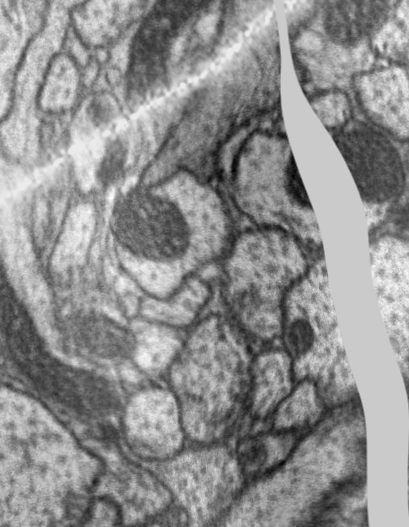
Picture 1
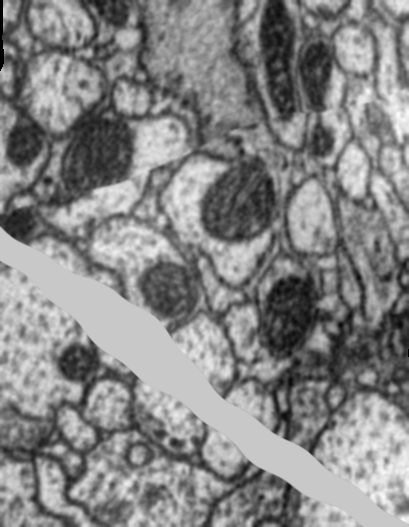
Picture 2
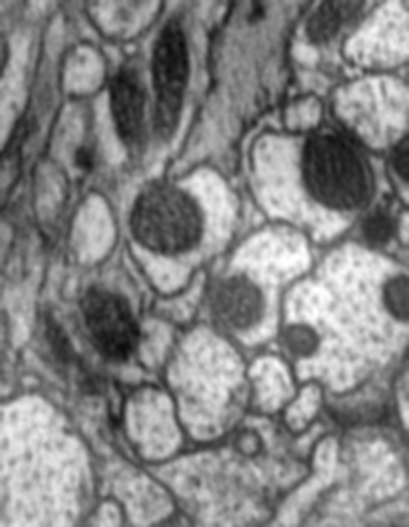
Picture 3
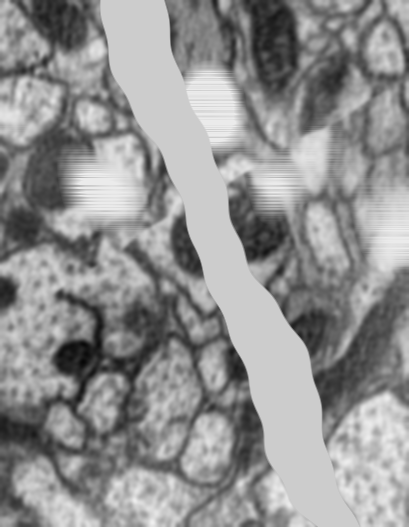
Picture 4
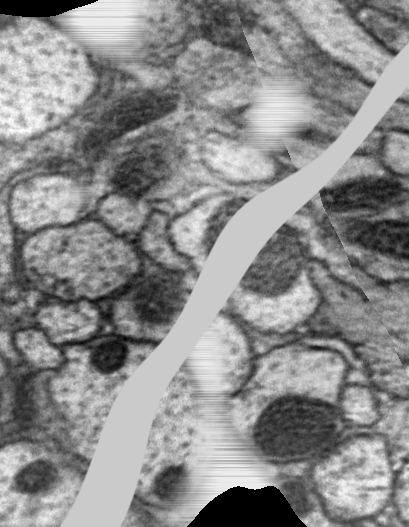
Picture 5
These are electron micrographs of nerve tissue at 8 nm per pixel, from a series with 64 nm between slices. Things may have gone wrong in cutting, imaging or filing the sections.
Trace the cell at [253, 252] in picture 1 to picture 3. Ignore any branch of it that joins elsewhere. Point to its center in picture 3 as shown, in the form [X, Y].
[246, 301]

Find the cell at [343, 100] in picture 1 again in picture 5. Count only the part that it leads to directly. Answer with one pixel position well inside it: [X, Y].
[358, 408]

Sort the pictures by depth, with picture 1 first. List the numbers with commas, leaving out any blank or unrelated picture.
1, 4, 5, 3, 2

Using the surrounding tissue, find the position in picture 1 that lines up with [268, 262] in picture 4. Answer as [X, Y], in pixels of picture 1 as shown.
[132, 260]

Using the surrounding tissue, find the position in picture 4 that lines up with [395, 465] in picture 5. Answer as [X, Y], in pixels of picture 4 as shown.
[38, 72]

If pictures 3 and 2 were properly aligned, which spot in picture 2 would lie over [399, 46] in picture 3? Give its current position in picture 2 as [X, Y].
[41, 23]

